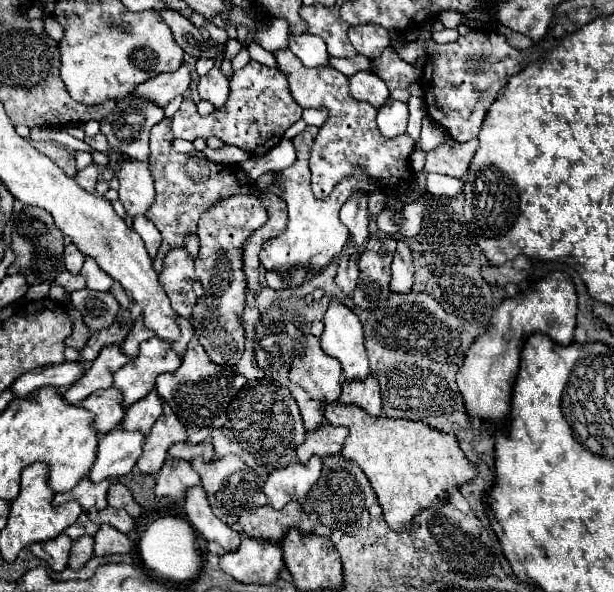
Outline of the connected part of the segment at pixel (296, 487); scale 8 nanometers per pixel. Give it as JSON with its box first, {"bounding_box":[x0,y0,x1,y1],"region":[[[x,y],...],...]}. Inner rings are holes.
{"bounding_box":[265,458,321,510],"region":[[[309,458],[307,464],[289,464],[281,470],[273,470],[265,482],[265,494],[275,510],[281,510],[287,502],[303,498],[321,474],[321,458]]]}

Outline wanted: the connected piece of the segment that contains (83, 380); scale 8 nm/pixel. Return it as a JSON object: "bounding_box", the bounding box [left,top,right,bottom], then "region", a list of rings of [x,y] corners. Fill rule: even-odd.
{"bounding_box":[63,346,133,406],"region":[[[107,346],[91,364],[91,368],[85,370],[85,374],[63,394],[63,398],[77,406],[81,404],[89,394],[93,394],[95,390],[101,388],[109,388],[113,386],[113,374],[125,366],[127,362],[131,362],[133,358],[121,352],[121,346]]]}

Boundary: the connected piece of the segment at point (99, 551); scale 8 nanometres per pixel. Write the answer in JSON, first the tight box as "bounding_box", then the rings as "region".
{"bounding_box":[95,526,131,556],"region":[[[101,526],[99,532],[95,534],[95,554],[97,556],[107,556],[107,554],[125,554],[131,552],[131,542],[129,538],[115,530],[113,526]]]}

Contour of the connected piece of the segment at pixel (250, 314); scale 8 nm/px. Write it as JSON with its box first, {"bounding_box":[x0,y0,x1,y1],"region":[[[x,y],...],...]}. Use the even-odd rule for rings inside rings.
{"bounding_box":[241,306,259,334],"region":[[[245,306],[245,312],[243,312],[243,316],[241,316],[241,322],[243,322],[243,326],[245,326],[245,332],[249,334],[249,332],[255,330],[255,326],[259,324],[259,312],[253,310],[251,306]]]}

